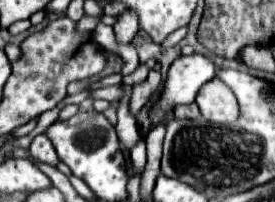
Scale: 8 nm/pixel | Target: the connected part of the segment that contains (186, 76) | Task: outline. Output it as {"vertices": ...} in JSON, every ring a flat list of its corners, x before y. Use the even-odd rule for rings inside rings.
{"vertices":[[201,54,179,56,167,72,167,80,159,100,149,110,151,128,161,124,167,112,173,110,175,106,195,102,199,88,213,76,215,76,215,64,207,56]]}

